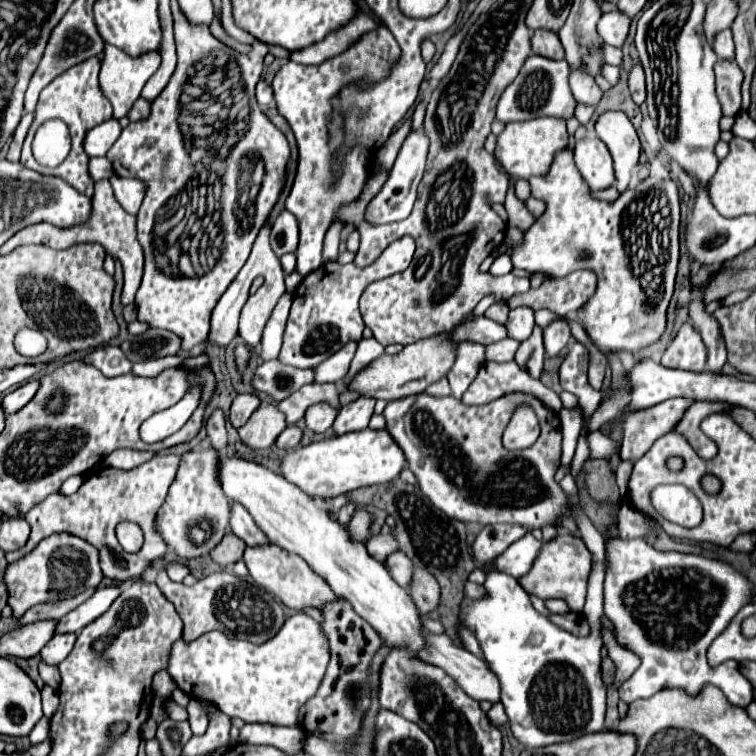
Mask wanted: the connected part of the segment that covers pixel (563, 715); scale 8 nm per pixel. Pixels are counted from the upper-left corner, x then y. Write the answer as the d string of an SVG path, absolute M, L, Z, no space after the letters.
M576 506L572 516L580 528L582 540L596 558L590 586L587 587L584 615L591 615L590 636L578 638L558 626L552 626L546 616L538 614L526 590L516 578L502 574L494 566L486 570L484 588L488 598L464 600L460 620L468 626L484 652L492 672L500 680L500 702L510 718L512 734L526 746L550 746L578 738L580 734L598 732L604 728L606 714L606 684L600 674L600 648L602 648L604 538Z

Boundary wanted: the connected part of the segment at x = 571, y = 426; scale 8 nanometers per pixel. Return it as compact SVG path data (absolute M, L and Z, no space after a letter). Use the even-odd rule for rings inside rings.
M582 406L576 408L562 408L558 412L558 418L562 422L562 432L564 432L564 442L562 442L562 464L572 462L574 450L576 450L576 438L582 426L582 418L584 418L584 410Z

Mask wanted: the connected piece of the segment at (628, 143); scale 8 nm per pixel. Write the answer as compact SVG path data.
M609 111L597 119L595 131L614 158L616 188L624 192L632 178L632 170L640 164L640 140L636 128L624 112Z

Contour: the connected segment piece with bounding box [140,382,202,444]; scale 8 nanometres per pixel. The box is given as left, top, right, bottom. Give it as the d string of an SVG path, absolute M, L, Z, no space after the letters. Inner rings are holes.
M192 382L188 386L188 392L180 398L180 402L176 402L174 406L166 408L164 412L158 412L142 422L140 440L150 444L150 442L164 440L164 438L172 436L174 432L178 432L188 422L192 412L198 408L200 398L202 398L202 384Z

